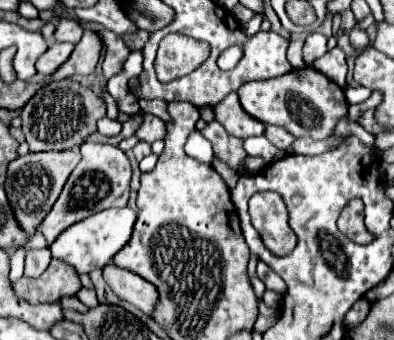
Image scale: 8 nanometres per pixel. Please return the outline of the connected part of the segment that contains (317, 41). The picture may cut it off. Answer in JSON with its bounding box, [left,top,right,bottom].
[304,32,328,62]

